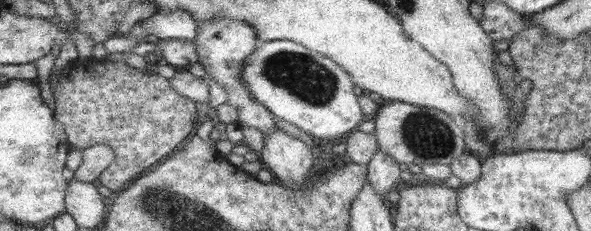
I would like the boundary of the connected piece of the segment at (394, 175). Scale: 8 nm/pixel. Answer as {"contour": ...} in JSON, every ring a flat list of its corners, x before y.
{"contour":[[381,147,368,163,368,180,373,184,376,194,381,194,384,199,392,185,404,176,397,166,398,163]]}

